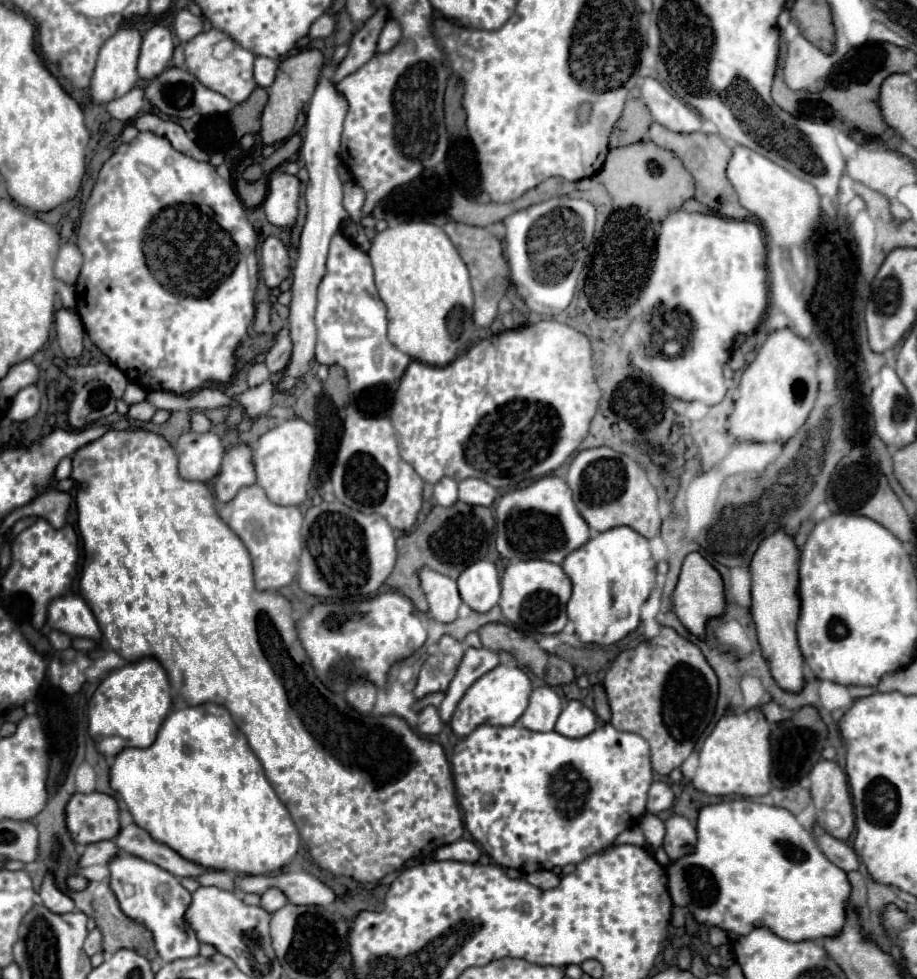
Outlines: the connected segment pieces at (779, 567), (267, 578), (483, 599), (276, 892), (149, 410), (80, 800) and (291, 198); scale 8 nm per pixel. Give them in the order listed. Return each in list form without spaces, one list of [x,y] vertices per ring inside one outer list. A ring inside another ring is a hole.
[[[775,530],[759,542],[757,552],[751,558],[751,614],[757,628],[763,656],[771,664],[771,674],[777,684],[787,692],[799,692],[803,688],[803,656],[797,644],[795,622],[799,620],[797,598],[797,564],[799,548],[785,530]]]
[[[253,484],[239,490],[239,494],[219,510],[219,516],[247,546],[253,560],[257,590],[279,590],[293,582],[299,570],[303,524],[303,512],[297,506],[273,504],[265,496],[265,490]]]
[[[485,558],[467,566],[457,578],[457,586],[463,602],[475,612],[487,612],[499,602],[499,574],[495,564]]]
[[[269,888],[263,896],[261,896],[261,906],[267,910],[267,912],[275,912],[275,910],[279,910],[279,908],[283,908],[285,904],[287,904],[289,900],[287,900],[287,894],[283,892],[283,890],[279,890],[279,888]]]
[[[143,400],[143,402],[133,404],[133,406],[129,408],[129,416],[135,418],[135,420],[139,420],[139,422],[147,422],[147,420],[151,420],[155,412],[157,412],[157,408],[155,408],[149,400]]]
[[[73,794],[65,808],[65,824],[75,844],[113,840],[119,832],[119,804],[107,794]]]
[[[285,172],[285,176],[275,176],[269,180],[267,186],[267,198],[263,202],[267,220],[277,228],[293,228],[297,220],[297,204],[299,204],[299,178]]]

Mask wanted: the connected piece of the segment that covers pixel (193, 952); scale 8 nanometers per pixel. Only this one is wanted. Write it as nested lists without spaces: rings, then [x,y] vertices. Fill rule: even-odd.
[[[125,852],[115,854],[107,864],[111,872],[111,890],[115,892],[121,910],[137,920],[143,922],[155,940],[155,948],[165,962],[173,962],[179,958],[193,958],[199,954],[199,942],[195,934],[183,924],[183,912],[191,902],[191,894],[179,884],[179,878],[163,870],[161,866],[147,862],[139,856],[131,856]]]

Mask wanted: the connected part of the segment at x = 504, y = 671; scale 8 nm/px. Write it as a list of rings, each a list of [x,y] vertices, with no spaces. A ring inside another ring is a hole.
[[[499,664],[497,668],[493,668],[491,672],[481,676],[465,692],[465,696],[459,700],[459,704],[455,708],[455,714],[453,714],[453,720],[451,720],[453,732],[457,736],[465,738],[481,724],[491,724],[491,726],[511,726],[511,724],[515,724],[527,708],[531,690],[533,690],[531,680],[519,666]]]

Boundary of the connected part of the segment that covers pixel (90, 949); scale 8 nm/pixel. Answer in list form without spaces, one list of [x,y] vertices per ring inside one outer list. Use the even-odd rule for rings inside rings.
[[[99,928],[91,930],[87,940],[85,940],[85,954],[93,956],[95,952],[101,952],[101,932],[99,932]]]

